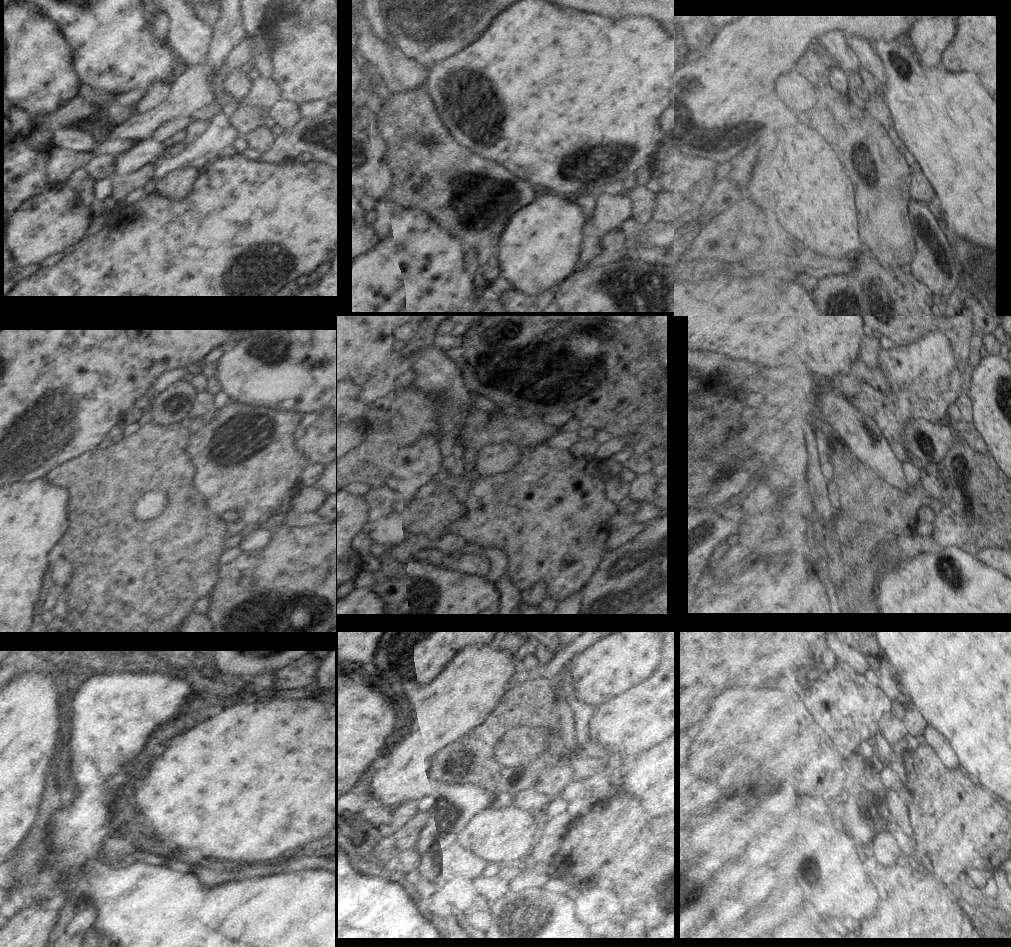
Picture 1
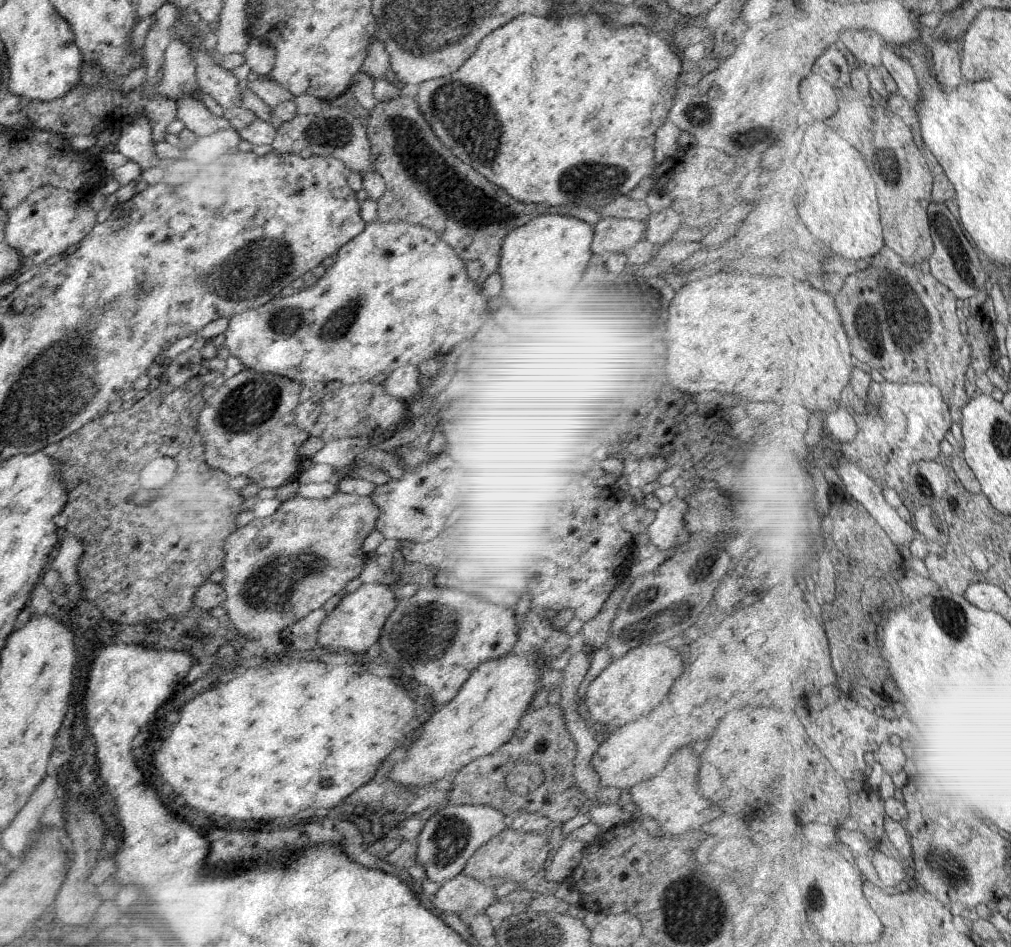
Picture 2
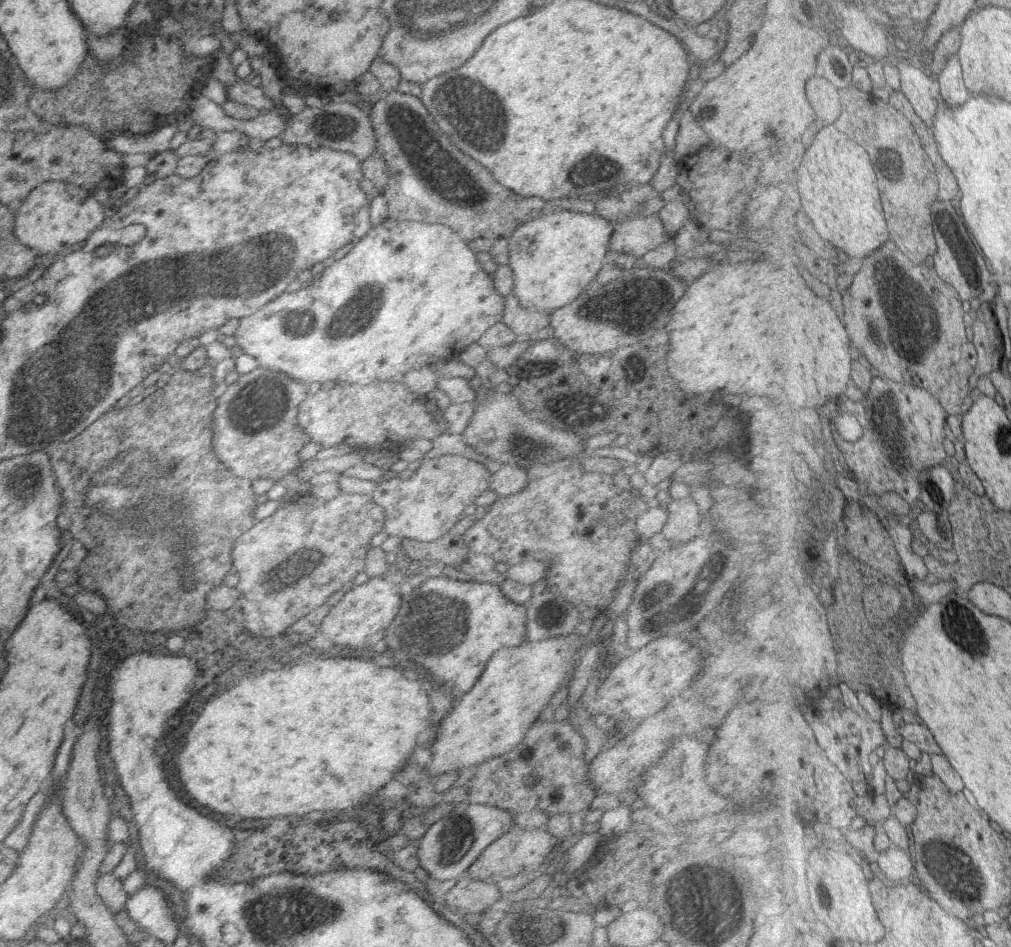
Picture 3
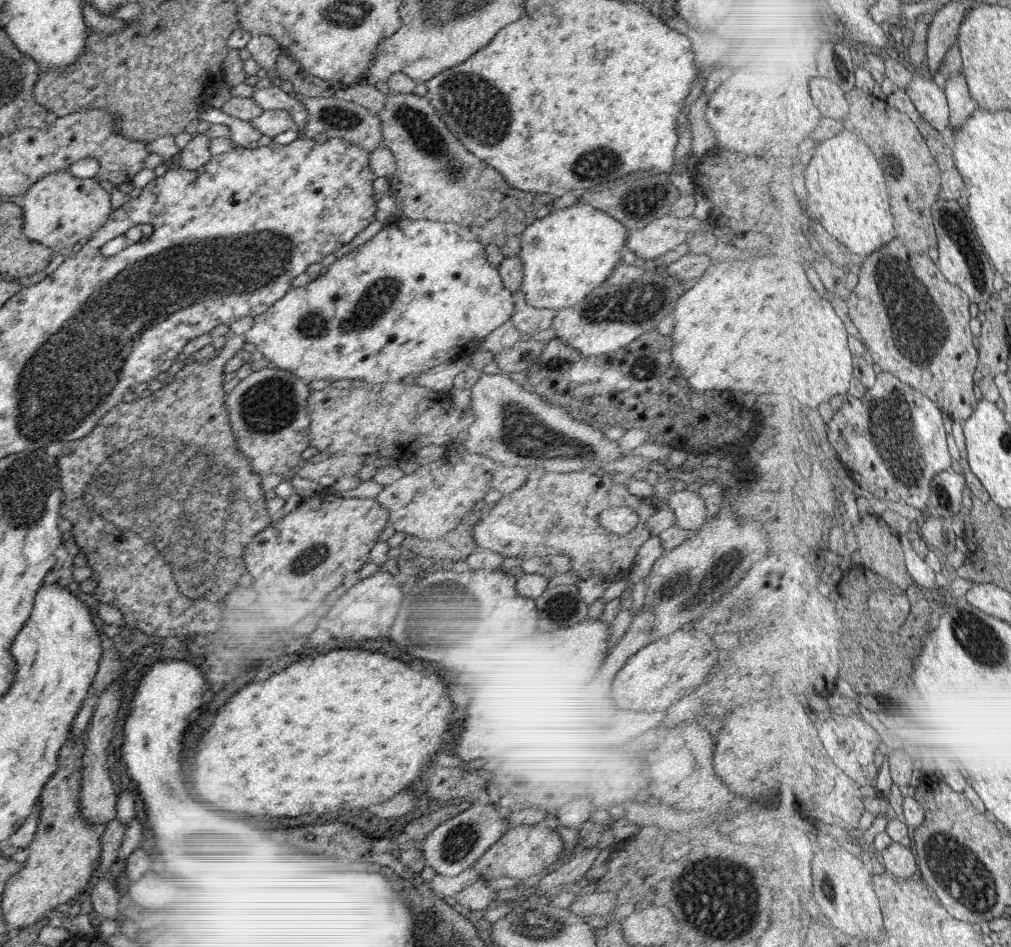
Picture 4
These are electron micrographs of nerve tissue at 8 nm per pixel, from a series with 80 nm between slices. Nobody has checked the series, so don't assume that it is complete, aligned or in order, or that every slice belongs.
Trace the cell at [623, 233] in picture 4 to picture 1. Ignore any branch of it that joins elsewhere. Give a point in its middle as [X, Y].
[540, 244]

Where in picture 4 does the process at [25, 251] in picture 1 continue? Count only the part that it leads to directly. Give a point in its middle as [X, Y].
[60, 210]

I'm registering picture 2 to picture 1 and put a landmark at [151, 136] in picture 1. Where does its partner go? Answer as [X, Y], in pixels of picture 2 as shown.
[145, 139]

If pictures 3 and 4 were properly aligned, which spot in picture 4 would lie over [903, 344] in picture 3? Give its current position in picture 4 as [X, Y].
[903, 344]

